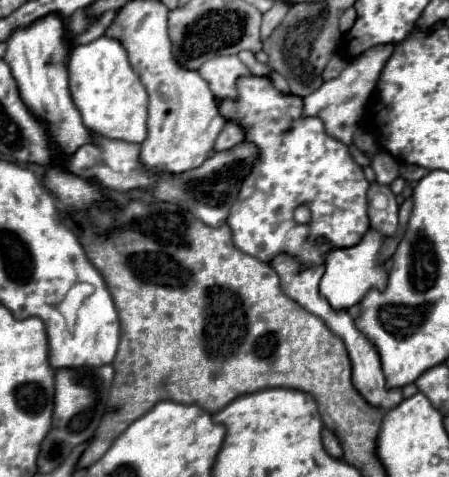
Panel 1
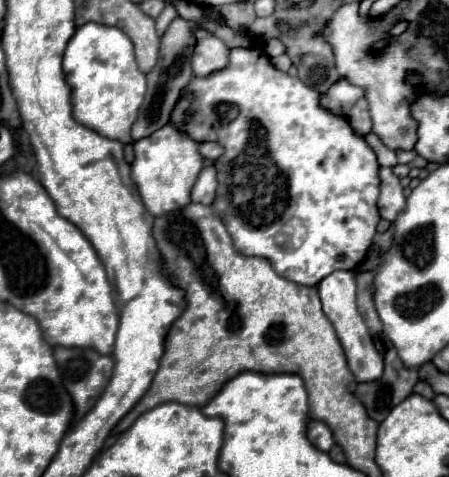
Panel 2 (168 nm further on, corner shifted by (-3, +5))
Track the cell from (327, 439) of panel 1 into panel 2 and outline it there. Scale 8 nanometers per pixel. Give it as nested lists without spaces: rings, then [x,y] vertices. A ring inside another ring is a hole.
[[[310,420],[308,438],[322,452],[330,452],[330,448],[334,446],[334,438],[332,438],[330,428],[324,422],[320,422],[320,420]]]

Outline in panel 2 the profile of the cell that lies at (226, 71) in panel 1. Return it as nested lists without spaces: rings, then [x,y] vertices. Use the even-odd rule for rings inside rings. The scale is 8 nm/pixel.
[[[198,30],[196,38],[198,38],[198,44],[192,56],[194,74],[198,78],[204,78],[218,70],[224,70],[228,66],[230,48],[220,38],[208,34],[206,30]]]

